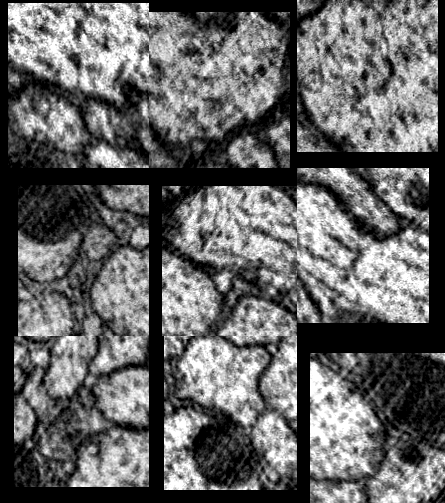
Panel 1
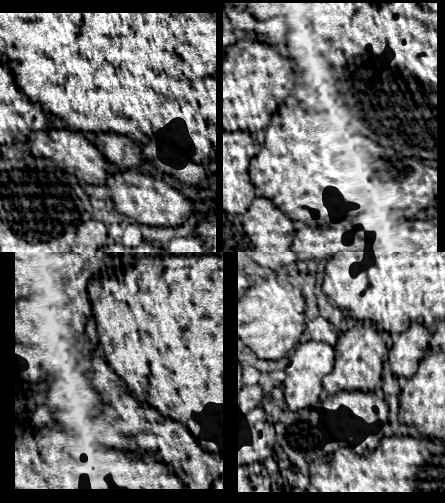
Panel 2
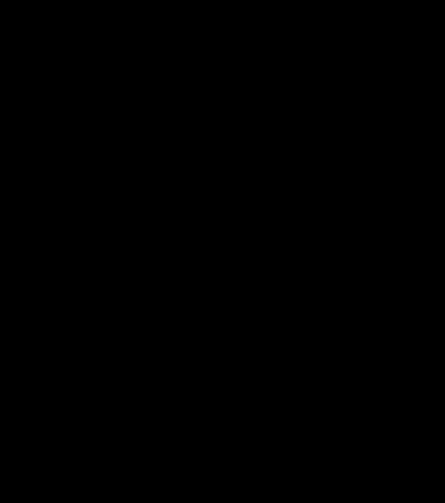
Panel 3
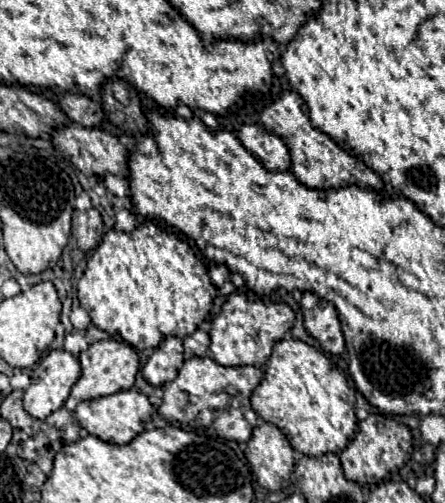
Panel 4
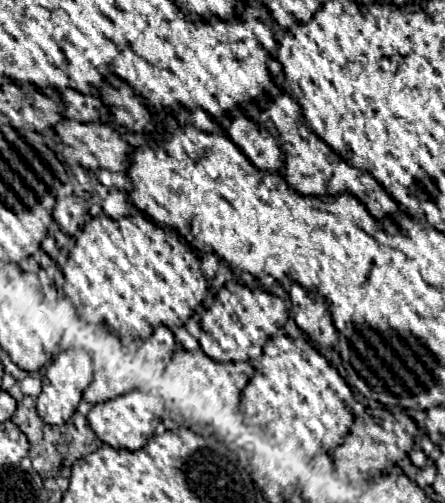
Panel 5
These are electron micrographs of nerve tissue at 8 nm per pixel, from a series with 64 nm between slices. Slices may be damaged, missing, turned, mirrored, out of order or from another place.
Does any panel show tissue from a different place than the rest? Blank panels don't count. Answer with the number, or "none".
none

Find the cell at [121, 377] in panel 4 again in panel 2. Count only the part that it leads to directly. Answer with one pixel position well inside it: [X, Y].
[359, 356]

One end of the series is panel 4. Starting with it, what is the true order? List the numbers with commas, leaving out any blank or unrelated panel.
4, 5, 1, 2

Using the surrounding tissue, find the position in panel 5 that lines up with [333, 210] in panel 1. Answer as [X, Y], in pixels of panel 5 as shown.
[352, 220]

